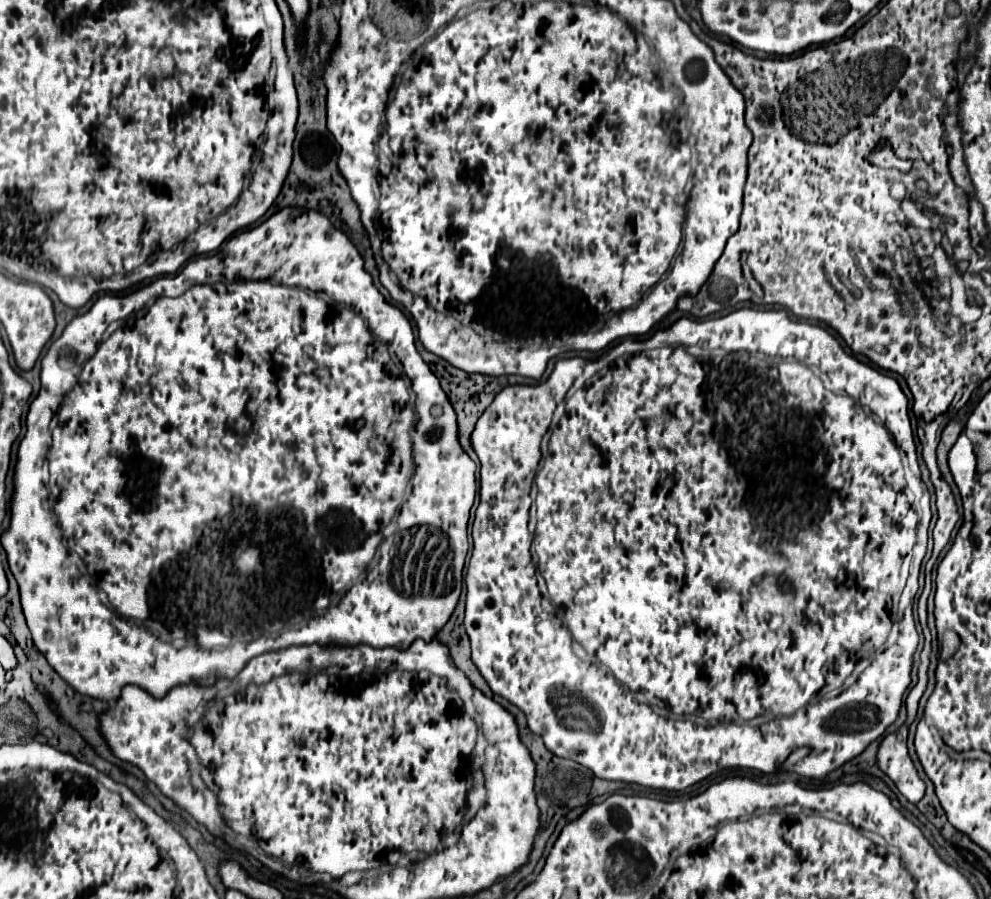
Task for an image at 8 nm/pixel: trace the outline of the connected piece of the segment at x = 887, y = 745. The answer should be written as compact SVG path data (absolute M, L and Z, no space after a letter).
M907 726L883 738L877 752L877 762L909 802L917 804L923 798L925 782L919 778L915 764L907 752Z

